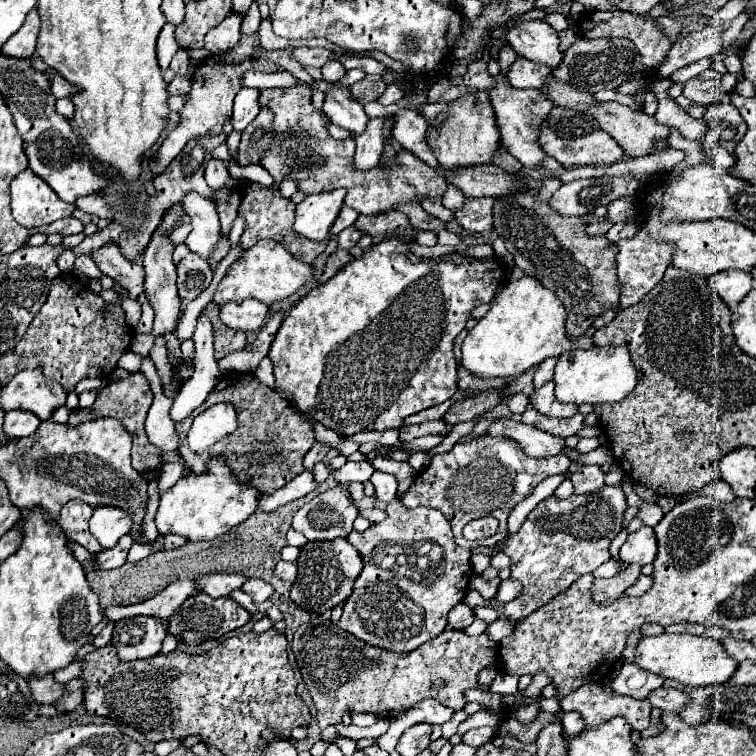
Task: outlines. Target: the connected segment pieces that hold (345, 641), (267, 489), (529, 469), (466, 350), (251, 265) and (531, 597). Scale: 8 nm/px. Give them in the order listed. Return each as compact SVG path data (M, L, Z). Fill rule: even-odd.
M313 615L307 623L303 623L295 631L291 651L295 653L295 659L301 669L303 679L305 679L305 685L313 697L315 719L317 719L319 727L325 729L327 725L341 721L345 707L351 707L353 713L373 713L381 719L393 719L407 707L413 707L415 703L419 703L427 697L433 697L439 703L443 703L445 707L459 711L467 703L465 691L477 687L479 671L483 667L493 665L493 659L497 653L497 643L491 643L491 639L485 633L479 637L469 637L463 631L445 629L431 643L423 643L423 647L419 647L407 655L399 655L399 653L391 653L391 651L379 651L377 647L371 647L371 645L355 639L353 635L347 635L347 631L339 631L339 627L335 623L331 623L329 619L325 619L323 615ZM435 679L443 679L447 685L443 689L433 689Z
M225 373L221 375L219 383L215 385L215 391L207 397L201 409L197 409L193 415L189 415L183 423L175 425L179 435L179 451L183 459L187 461L187 467L193 473L203 473L205 465L211 455L225 457L227 465L235 473L239 481L251 481L263 495L273 493L275 489L289 483L293 477L297 477L303 471L303 455L309 451L309 423L303 421L293 407L281 399L279 393L271 391L267 385L261 385L253 373ZM217 403L231 403L237 411L237 429L229 433L227 437L219 439L215 445L207 447L203 453L195 453L187 445L187 433L193 417L197 417L201 411L217 405Z
M481 435L469 443L457 443L449 453L433 455L427 469L417 473L417 477L415 477L413 485L407 489L407 493L399 495L399 501L405 507L425 505L425 507L439 509L451 521L457 545L461 545L465 549L475 549L481 545L493 547L509 535L507 517L513 511L513 507L519 501L523 501L543 479L557 475L557 473L567 473L569 465L571 465L571 461L565 455L533 459L533 457L523 455L523 451L511 439ZM487 515L491 515L499 521L497 535L483 539L483 541L463 539L463 535L461 535L463 527L469 521L487 517Z
M521 277L509 281L503 291L491 301L491 309L469 331L461 347L463 367L479 377L519 377L523 371L533 369L547 357L559 357L573 349L593 349L591 337L567 339L565 333L567 309L563 301L543 287L535 277Z
M259 239L251 249L243 251L243 255L229 267L227 275L217 285L213 301L217 305L223 305L227 301L241 303L249 297L253 297L253 299L259 299L265 303L275 303L279 299L293 295L311 277L313 277L313 267L295 259L281 243L269 241L269 239Z
M609 485L591 495L571 495L567 499L549 497L541 501L501 549L511 557L511 577L523 585L517 599L505 605L505 617L515 621L525 619L553 597L567 591L581 575L609 561L609 545L623 529L625 509L627 499L623 489Z

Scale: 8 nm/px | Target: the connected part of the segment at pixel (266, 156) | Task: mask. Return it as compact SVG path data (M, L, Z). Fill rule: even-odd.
M295 83L285 89L261 89L259 105L273 113L273 139L259 159L259 165L271 173L271 177L281 183L283 179L295 181L297 189L305 195L331 191L343 187L347 191L345 205L359 211L361 215L379 215L391 211L397 203L409 203L417 195L443 197L447 183L443 175L417 159L409 151L399 151L399 155L387 163L377 165L371 171L357 171L353 167L355 141L353 139L333 139L327 131L327 117L313 105L311 89L307 83Z

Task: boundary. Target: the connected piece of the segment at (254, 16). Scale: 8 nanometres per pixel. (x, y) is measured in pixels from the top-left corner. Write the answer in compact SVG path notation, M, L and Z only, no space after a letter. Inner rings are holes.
M253 3L247 11L247 15L243 17L243 25L241 25L241 31L243 33L255 33L259 29L259 23L261 23L261 15L259 15L259 7L257 3Z

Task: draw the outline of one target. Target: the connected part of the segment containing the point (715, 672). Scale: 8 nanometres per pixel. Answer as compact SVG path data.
M661 633L655 637L641 637L635 647L633 663L663 679L675 679L687 687L725 683L731 677L731 673L735 673L735 667L737 667L737 663L731 661L731 657L721 649L717 641L699 639L687 633L681 633L681 635Z

